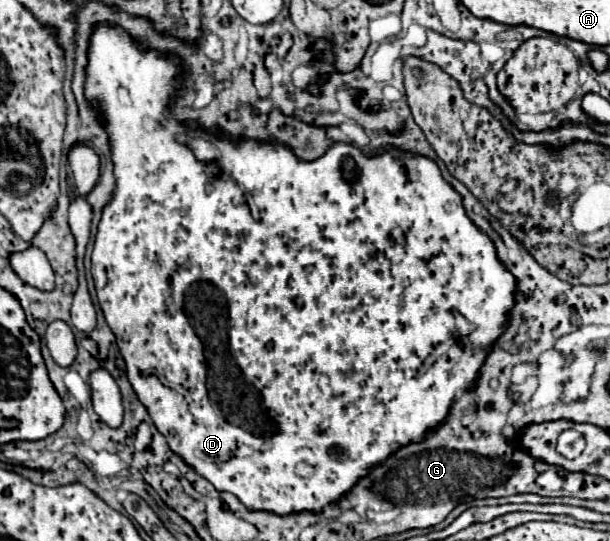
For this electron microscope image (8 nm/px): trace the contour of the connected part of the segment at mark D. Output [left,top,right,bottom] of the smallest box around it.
[85,26,515,516]

